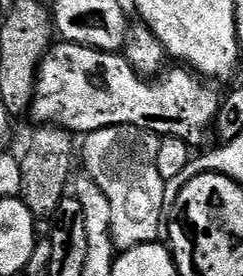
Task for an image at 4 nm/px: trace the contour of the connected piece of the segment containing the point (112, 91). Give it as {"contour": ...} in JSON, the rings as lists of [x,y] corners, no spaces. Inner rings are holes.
{"contour":[[[69,41],[55,43],[43,54],[38,67],[29,116],[39,121],[35,123],[40,126],[57,125],[72,135],[88,135],[114,125],[132,125],[158,134],[160,138],[176,137],[192,147],[198,147],[203,141],[203,136],[212,132],[215,117],[219,113],[221,93],[214,89],[216,86],[210,80],[196,75],[190,68],[177,68],[179,69],[168,68],[154,79],[140,79],[133,67],[129,67],[127,58],[118,52],[104,53]]]}

